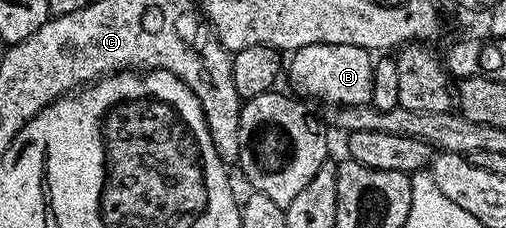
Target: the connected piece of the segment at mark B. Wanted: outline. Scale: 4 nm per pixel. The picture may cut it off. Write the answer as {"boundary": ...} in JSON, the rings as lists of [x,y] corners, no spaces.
{"boundary":[[[316,43],[292,52],[287,63],[287,79],[294,83],[302,96],[322,99],[325,105],[346,107],[347,105],[370,104],[372,101],[372,75],[374,56],[355,45],[331,45]]]}

